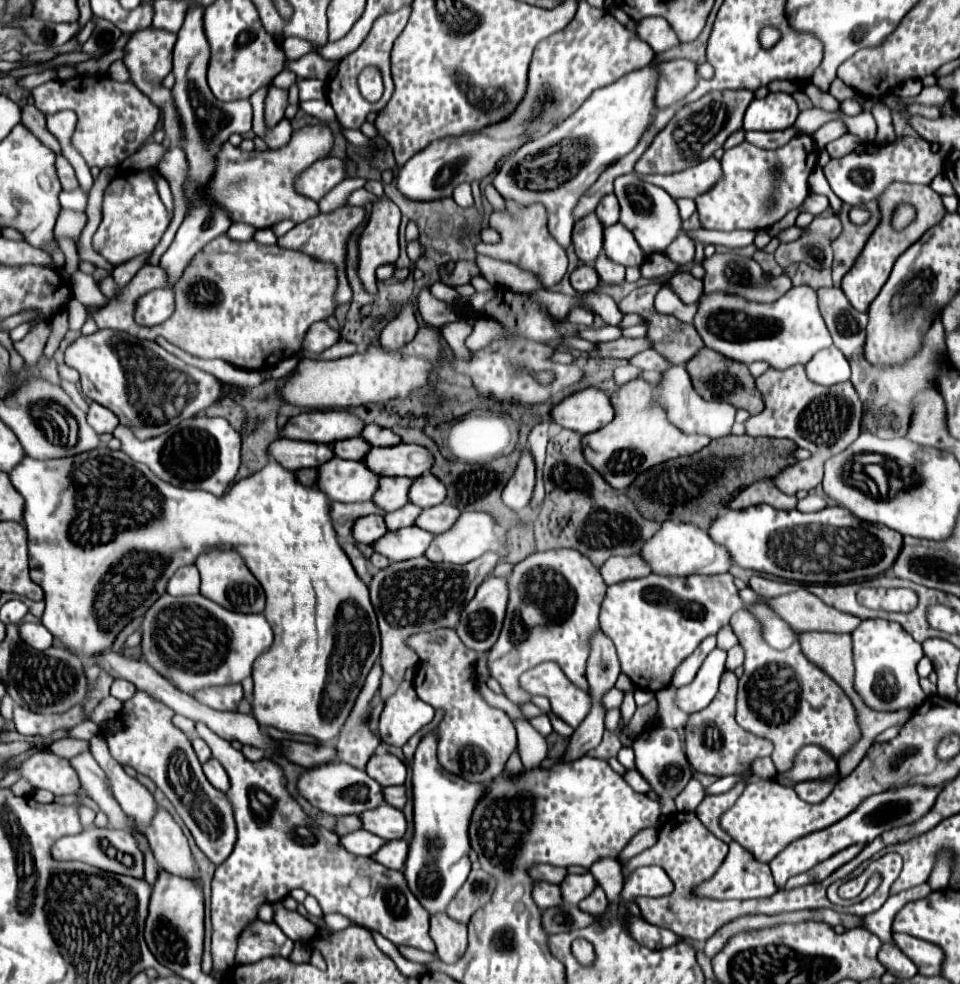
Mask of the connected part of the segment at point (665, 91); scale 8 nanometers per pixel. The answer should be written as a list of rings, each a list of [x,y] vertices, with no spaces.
[[[675,59],[657,65],[657,85],[655,85],[655,107],[669,107],[677,103],[693,85],[697,83],[695,63],[687,59]]]

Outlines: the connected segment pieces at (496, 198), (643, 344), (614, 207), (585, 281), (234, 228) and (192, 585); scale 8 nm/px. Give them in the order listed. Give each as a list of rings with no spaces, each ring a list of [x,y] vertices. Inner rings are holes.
[[[485,185],[485,189],[483,189],[483,193],[485,193],[485,197],[487,197],[487,201],[493,205],[493,209],[501,209],[503,205],[505,205],[505,199],[493,189],[493,185]]]
[[[621,337],[617,341],[609,341],[609,343],[599,343],[599,355],[601,357],[615,357],[615,359],[631,359],[633,355],[651,349],[653,341],[649,341],[649,337],[641,337],[641,339],[627,339]]]
[[[615,193],[605,195],[601,199],[601,205],[597,207],[595,215],[601,219],[603,227],[609,227],[609,225],[615,225],[617,223],[617,219],[619,219],[619,203],[617,203]]]
[[[581,265],[571,273],[571,285],[579,291],[579,293],[591,293],[597,291],[601,285],[601,279],[597,275],[597,271],[591,265]]]
[[[233,223],[227,231],[227,235],[235,241],[249,241],[249,239],[253,239],[253,233],[255,233],[255,227],[251,227],[247,223]]]
[[[187,565],[175,571],[167,585],[169,595],[197,595],[199,593],[199,571],[195,565]]]

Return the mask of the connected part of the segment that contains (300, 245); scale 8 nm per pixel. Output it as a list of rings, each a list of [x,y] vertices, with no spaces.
[[[345,205],[345,207],[335,209],[333,213],[317,215],[317,217],[311,217],[303,223],[295,225],[289,233],[279,237],[279,241],[277,241],[277,245],[285,247],[285,249],[295,249],[295,251],[301,251],[301,253],[317,259],[317,261],[325,261],[325,263],[335,265],[335,269],[337,269],[337,291],[335,291],[337,305],[351,301],[351,287],[349,287],[347,277],[345,277],[345,241],[347,241],[349,233],[363,221],[363,217],[365,217],[363,207]]]

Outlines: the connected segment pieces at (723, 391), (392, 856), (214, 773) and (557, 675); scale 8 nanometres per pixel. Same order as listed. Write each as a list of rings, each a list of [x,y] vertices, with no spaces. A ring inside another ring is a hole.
[[[703,347],[701,353],[697,353],[697,357],[693,357],[687,363],[687,371],[691,375],[693,387],[697,389],[697,393],[701,393],[701,397],[711,395],[713,399],[729,401],[737,409],[747,409],[751,415],[757,415],[757,413],[763,411],[763,395],[757,391],[755,379],[749,373],[749,367],[747,365],[743,365],[743,363],[739,363],[735,359],[729,359],[729,357],[713,351],[713,349]],[[705,377],[707,377],[707,391],[705,391]]]
[[[399,839],[385,843],[385,847],[381,847],[381,851],[373,855],[373,859],[385,865],[387,869],[403,869],[407,861],[407,853],[409,853],[409,843]]]
[[[211,757],[207,763],[203,763],[203,771],[215,789],[219,789],[223,793],[225,793],[225,789],[229,789],[229,777],[217,759]]]
[[[541,663],[521,675],[521,687],[531,695],[543,695],[551,701],[551,711],[573,729],[589,713],[589,695],[573,685],[553,663]]]

